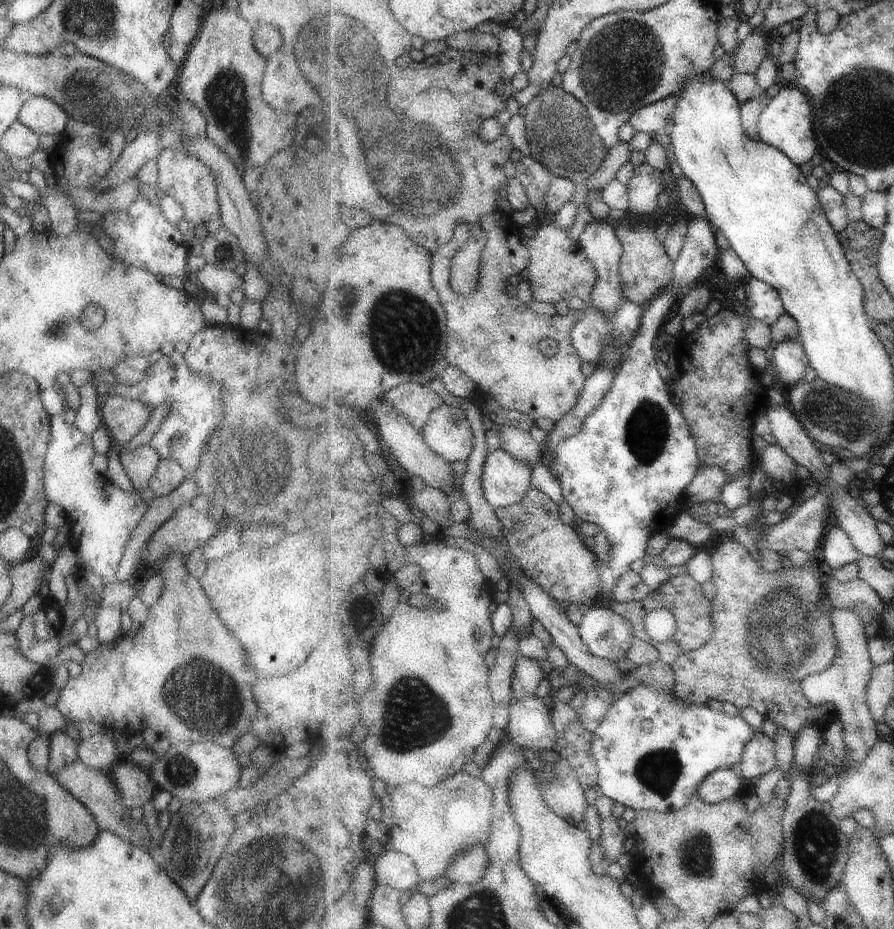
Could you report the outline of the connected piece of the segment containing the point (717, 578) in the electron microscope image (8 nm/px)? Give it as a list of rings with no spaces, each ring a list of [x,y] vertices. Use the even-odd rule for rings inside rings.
[[[729,538],[727,542],[721,542],[713,548],[711,551],[711,558],[714,562],[714,580],[713,583],[717,588],[717,596],[715,596],[712,603],[714,622],[716,624],[716,635],[711,643],[703,644],[698,649],[691,652],[679,655],[676,660],[671,664],[671,668],[674,672],[674,694],[681,700],[692,705],[706,705],[711,700],[718,700],[722,703],[729,703],[744,709],[747,707],[756,708],[765,718],[771,719],[777,726],[784,726],[792,732],[794,738],[802,731],[803,727],[808,724],[817,723],[820,726],[827,727],[833,721],[837,720],[837,710],[834,704],[826,703],[825,706],[817,706],[814,708],[809,705],[806,692],[803,692],[803,680],[816,673],[822,673],[826,671],[834,662],[835,657],[838,655],[839,641],[838,636],[835,634],[835,628],[831,617],[822,609],[822,594],[824,593],[824,587],[826,586],[826,580],[819,574],[819,568],[816,564],[820,560],[815,554],[811,555],[812,558],[807,565],[803,567],[794,566],[792,570],[768,570],[764,569],[761,564],[757,563],[757,560],[749,554],[747,548],[741,545],[739,542],[732,538]]]

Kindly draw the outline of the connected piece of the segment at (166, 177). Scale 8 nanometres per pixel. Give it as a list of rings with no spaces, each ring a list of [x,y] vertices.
[[[167,147],[158,154],[156,168],[158,190],[181,205],[183,219],[193,225],[218,219],[220,210],[216,197],[216,184],[211,171],[200,160],[188,155],[183,148]]]

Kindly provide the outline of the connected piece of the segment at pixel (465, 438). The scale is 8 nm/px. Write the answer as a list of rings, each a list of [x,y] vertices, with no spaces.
[[[451,403],[443,404],[430,414],[430,419],[422,428],[425,442],[450,463],[455,460],[467,462],[474,451],[474,429],[465,420],[465,411],[452,408]]]

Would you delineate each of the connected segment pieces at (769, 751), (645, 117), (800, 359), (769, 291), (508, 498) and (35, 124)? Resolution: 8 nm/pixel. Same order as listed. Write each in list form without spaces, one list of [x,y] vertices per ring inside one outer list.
[[[758,732],[746,746],[745,754],[738,765],[739,773],[750,782],[765,776],[778,765],[777,751],[776,740]]]
[[[671,95],[663,100],[640,108],[629,120],[637,132],[653,136],[656,132],[668,131],[674,122],[674,114],[680,95]]]
[[[783,341],[774,347],[773,363],[777,377],[788,388],[803,381],[810,366],[806,349],[800,341]]]
[[[757,277],[749,278],[745,284],[748,288],[747,312],[772,327],[786,313],[779,291]]]
[[[503,448],[493,451],[485,461],[483,486],[487,500],[496,508],[521,502],[533,487],[533,467]]]
[[[44,96],[26,97],[16,119],[38,135],[59,135],[63,133],[68,116],[52,100]]]

